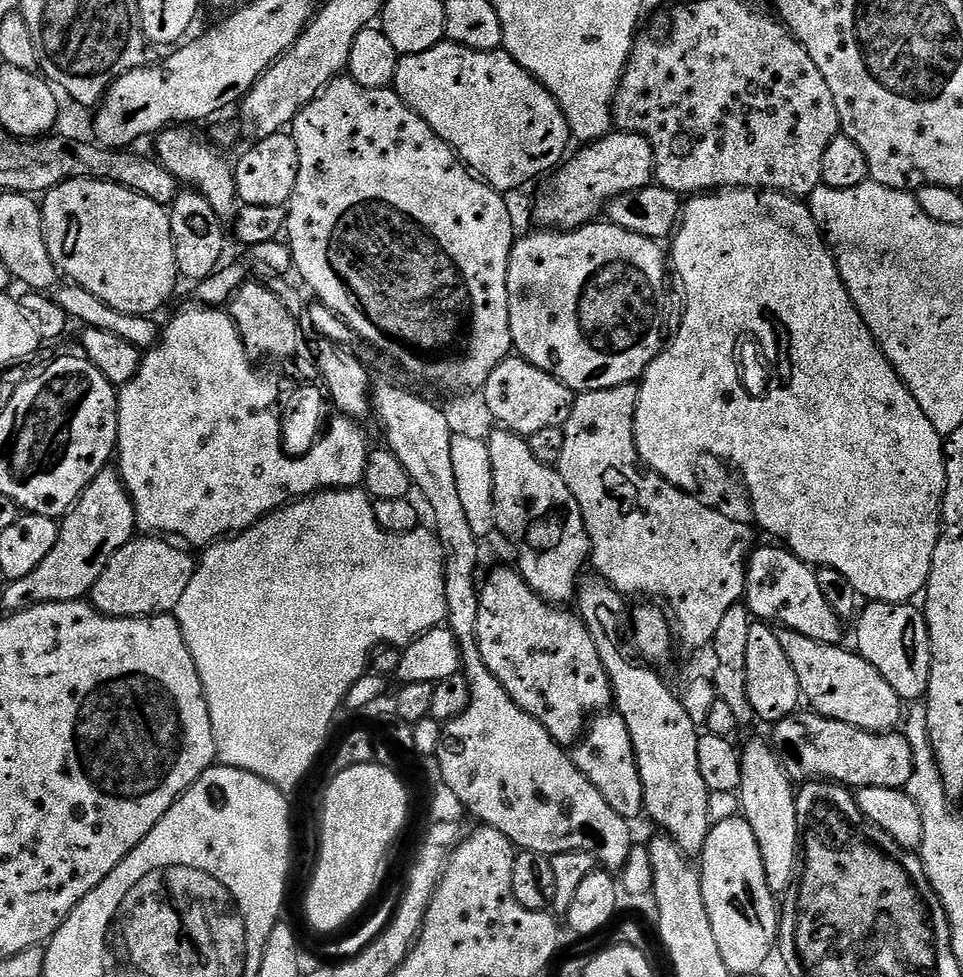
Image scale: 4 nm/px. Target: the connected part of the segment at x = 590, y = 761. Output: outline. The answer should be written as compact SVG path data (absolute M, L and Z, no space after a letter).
M615 710L605 711L591 721L582 739L575 745L574 759L580 773L594 785L598 794L602 794L602 798L606 798L606 802L610 802L619 816L632 822L636 815L644 812L644 791L634 746L630 742L626 722L622 722Z

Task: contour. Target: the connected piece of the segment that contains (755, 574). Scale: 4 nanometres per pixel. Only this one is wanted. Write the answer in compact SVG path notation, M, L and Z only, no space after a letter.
M757 547L748 558L748 571L744 577L744 600L755 619L772 626L792 628L798 634L823 644L840 644L842 617L826 602L815 571L799 560L787 547Z

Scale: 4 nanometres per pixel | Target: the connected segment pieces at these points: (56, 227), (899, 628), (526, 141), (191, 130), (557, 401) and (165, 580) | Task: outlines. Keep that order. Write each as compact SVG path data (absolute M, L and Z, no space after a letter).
M67 180L43 193L44 241L57 273L102 298L106 306L152 316L172 296L178 273L169 209L105 180Z
M872 602L867 607L865 612L863 609L859 613L858 619L855 621L855 623L857 622L855 651L859 652L863 660L870 662L870 666L874 666L874 670L878 670L878 674L882 674L882 678L886 678L886 682L890 682L890 686L900 695L901 701L919 701L928 691L930 666L932 665L930 634L923 611L912 602L907 604L877 604Z
M441 42L422 54L401 56L396 71L394 91L419 114L456 152L485 184L501 194L509 194L515 188L531 182L535 176L547 177L560 167L569 155L568 123L556 99L533 78L510 53L503 50L479 52L451 42Z
M173 126L157 135L155 159L159 160L170 174L184 186L191 186L195 191L200 192L214 206L214 214L218 214L220 223L225 226L232 226L236 223L236 213L240 211L242 205L238 186L236 185L236 173L233 161L227 160L223 156L221 149L215 143L203 140L196 133L197 129L192 126Z
M509 354L502 362L498 362L498 366L490 370L490 378L486 378L482 391L495 423L501 429L525 438L550 426L563 428L570 418L574 399L571 388L567 388L558 378L546 374L546 370L538 370L538 366L519 354Z
M144 534L139 538L122 546L122 550L106 562L106 570L102 570L98 582L94 582L90 603L104 616L138 618L175 613L178 602L182 602L182 594L186 594L186 586L190 586L190 578L196 573L197 561L194 556L192 560L193 553L179 543L156 534Z

